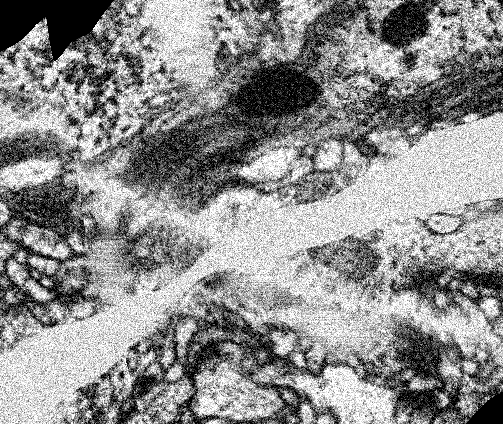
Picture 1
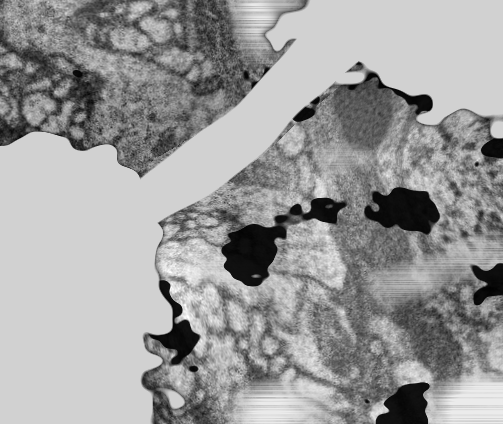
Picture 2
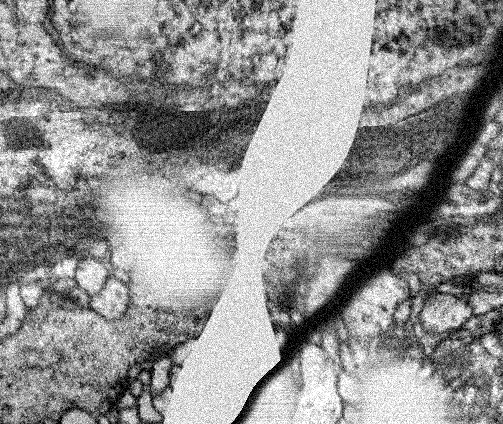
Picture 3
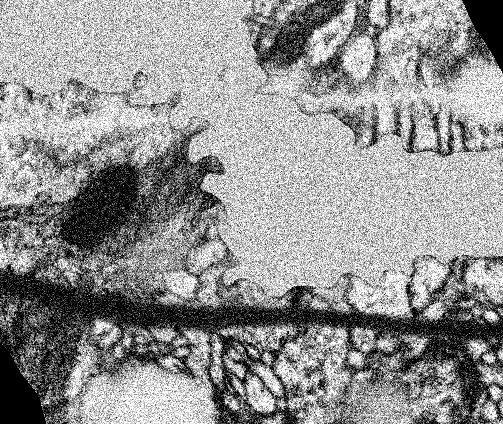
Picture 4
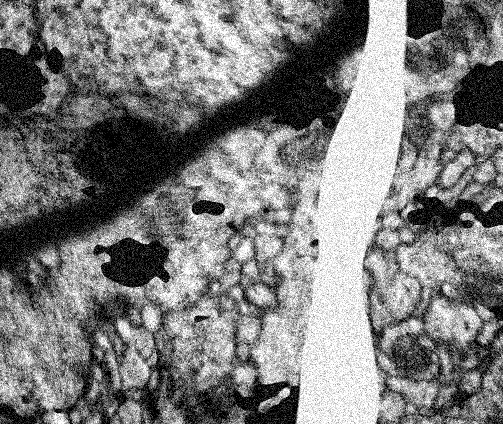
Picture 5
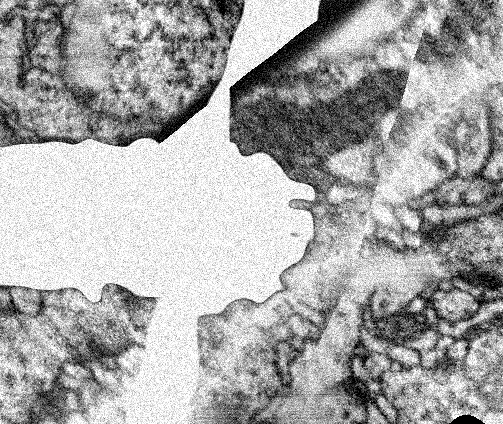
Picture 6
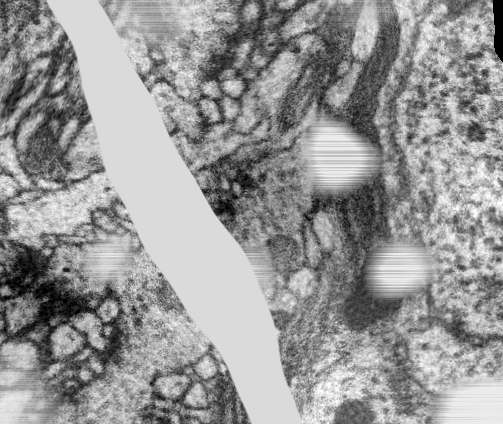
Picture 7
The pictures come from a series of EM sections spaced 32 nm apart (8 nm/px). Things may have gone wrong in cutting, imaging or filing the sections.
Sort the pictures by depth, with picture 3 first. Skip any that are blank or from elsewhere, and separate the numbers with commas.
3, 1, 6, 7, 5, 2, 4

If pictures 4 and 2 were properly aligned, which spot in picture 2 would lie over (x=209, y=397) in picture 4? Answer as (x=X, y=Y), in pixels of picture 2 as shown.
(x=33, y=43)

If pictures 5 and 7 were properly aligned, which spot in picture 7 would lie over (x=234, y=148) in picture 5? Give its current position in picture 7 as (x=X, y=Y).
(x=296, y=163)

